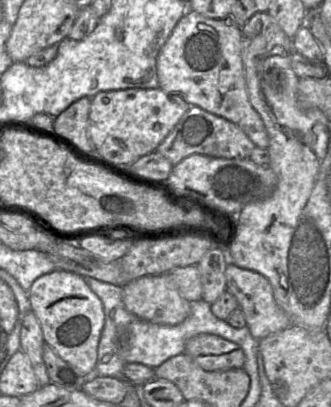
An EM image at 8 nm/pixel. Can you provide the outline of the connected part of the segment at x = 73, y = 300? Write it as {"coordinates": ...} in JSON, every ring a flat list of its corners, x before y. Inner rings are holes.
{"coordinates":[[56,269,38,277,28,290,28,295,31,310,41,325,45,343,83,374,94,374,105,316,100,298,90,289,85,278]]}

